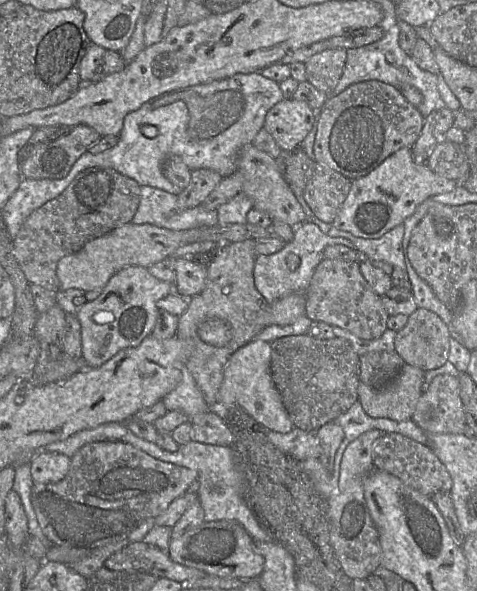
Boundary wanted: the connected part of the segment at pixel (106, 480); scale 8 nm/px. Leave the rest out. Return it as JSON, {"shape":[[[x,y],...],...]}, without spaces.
{"shape":[[[122,441],[86,444],[71,458],[67,475],[57,483],[33,483],[31,503],[39,526],[55,545],[73,548],[97,548],[128,538],[145,519],[156,518],[197,482],[197,472],[158,460]]]}

